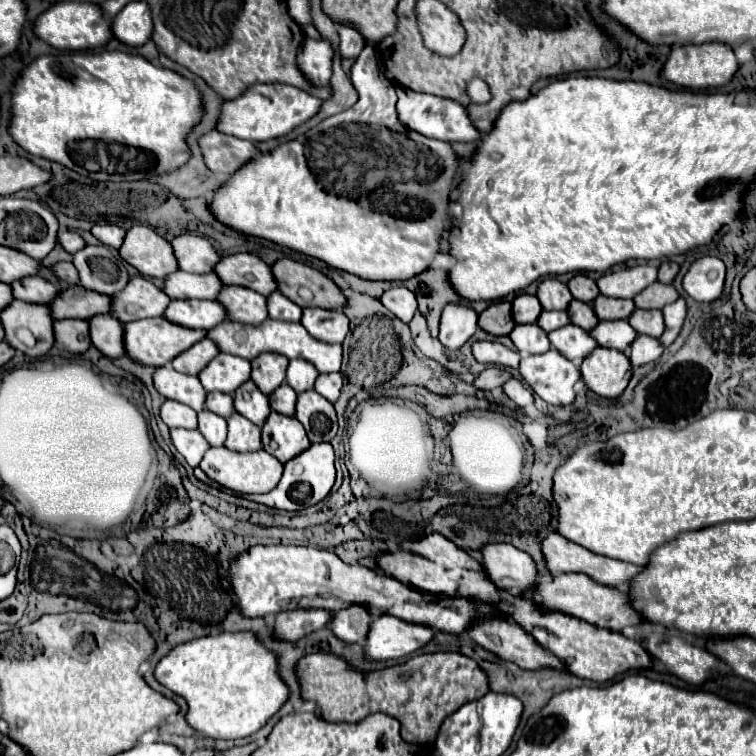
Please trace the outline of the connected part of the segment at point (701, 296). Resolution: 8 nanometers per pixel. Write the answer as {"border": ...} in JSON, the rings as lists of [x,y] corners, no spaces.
{"border":[[[705,256],[691,264],[689,272],[683,278],[683,288],[697,302],[713,302],[723,294],[725,274],[727,268],[723,260],[715,256]]]}

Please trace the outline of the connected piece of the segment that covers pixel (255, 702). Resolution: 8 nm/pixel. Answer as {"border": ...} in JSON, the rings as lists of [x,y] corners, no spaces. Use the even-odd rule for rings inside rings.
{"border":[[[221,632],[179,644],[155,668],[155,678],[189,704],[187,722],[215,740],[247,738],[289,700],[289,686],[279,676],[279,656],[267,650],[255,632]]]}

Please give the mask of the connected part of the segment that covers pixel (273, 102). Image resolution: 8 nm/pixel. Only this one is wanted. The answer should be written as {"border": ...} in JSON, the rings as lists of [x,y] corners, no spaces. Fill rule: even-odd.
{"border":[[[255,84],[243,96],[227,100],[223,104],[223,114],[217,130],[251,142],[267,142],[271,138],[287,136],[297,126],[309,122],[313,116],[317,116],[321,106],[323,100],[291,84]]]}

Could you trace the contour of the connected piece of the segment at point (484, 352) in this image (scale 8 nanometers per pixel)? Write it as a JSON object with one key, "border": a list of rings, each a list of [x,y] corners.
{"border":[[[475,342],[473,344],[473,354],[477,362],[481,364],[493,364],[493,366],[507,366],[507,368],[517,368],[519,366],[519,354],[505,348],[499,342]]]}

